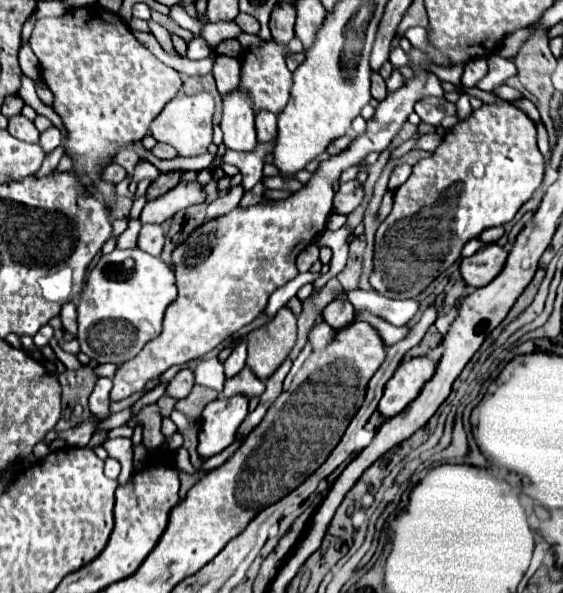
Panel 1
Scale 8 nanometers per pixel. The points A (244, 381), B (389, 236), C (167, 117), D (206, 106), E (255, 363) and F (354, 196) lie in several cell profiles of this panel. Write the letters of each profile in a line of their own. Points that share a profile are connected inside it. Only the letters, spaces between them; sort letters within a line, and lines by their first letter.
A
B
C D
E
F

